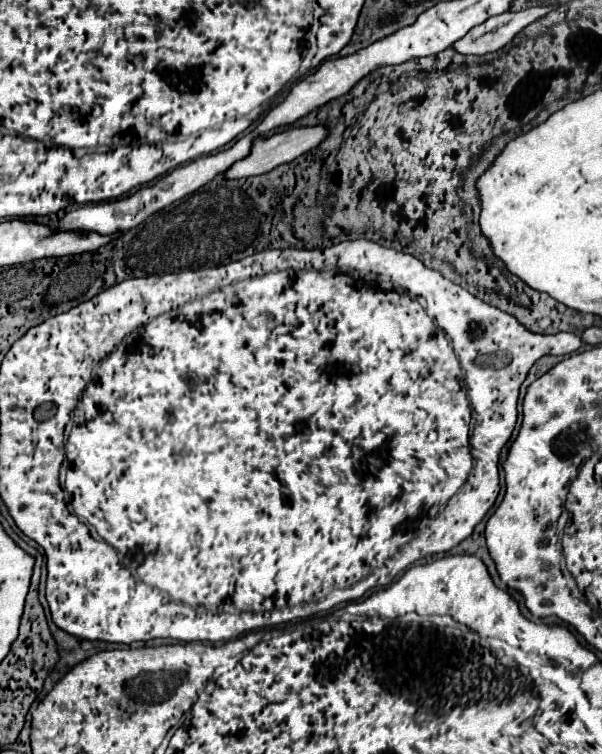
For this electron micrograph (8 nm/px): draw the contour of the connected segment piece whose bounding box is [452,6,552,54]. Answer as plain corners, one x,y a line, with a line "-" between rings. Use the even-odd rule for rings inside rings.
534,6
526,8
522,12
502,12
498,16
488,18
486,22
474,26
468,30
460,42
454,42
452,48
460,54
488,54
500,50
504,44
508,44
522,28
538,20
540,16
548,14
552,8
548,6

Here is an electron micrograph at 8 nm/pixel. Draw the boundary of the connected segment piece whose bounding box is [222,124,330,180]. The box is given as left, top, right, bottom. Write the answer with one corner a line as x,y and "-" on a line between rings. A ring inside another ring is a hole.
318,124
318,126
288,126
284,128
282,132
276,132
272,136
266,136
266,138
256,138
252,142
252,150
246,158
234,162
222,176
226,180
234,180
234,178
250,178
250,176
260,176
260,174
266,174
270,170
274,170
276,166
280,164
286,164
286,162
292,162
296,160
298,156
310,152
312,148
320,146
326,138
328,138
328,128
324,124

